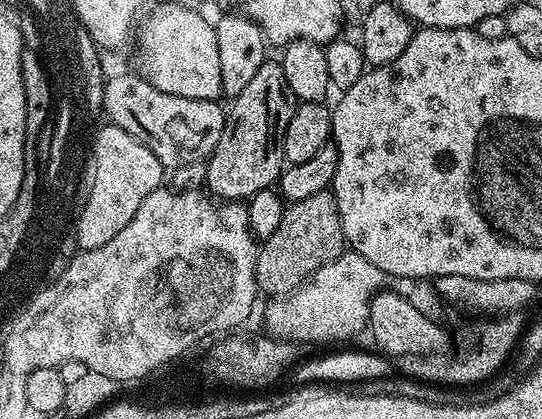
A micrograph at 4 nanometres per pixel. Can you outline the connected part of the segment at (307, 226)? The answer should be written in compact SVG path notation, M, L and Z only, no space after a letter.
M320 190L315 192L315 196L307 196L307 200L288 203L284 207L279 228L260 243L257 252L257 289L262 295L287 295L346 250L343 224L339 224L339 208L332 192Z

